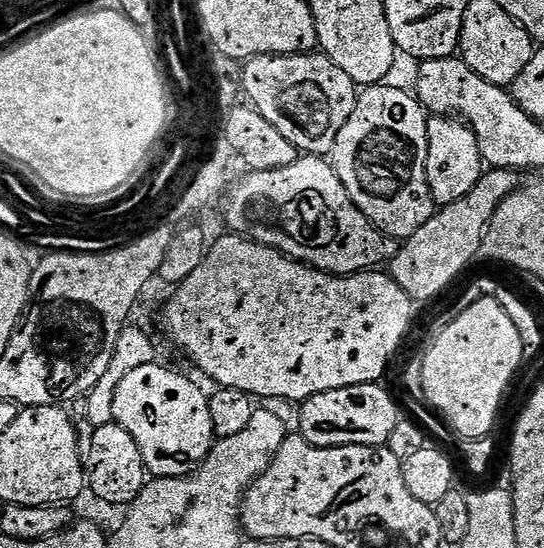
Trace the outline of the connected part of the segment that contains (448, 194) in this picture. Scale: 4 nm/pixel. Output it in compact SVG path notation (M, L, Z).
M456 117L429 118L426 177L432 190L433 201L440 207L445 207L466 197L466 193L470 193L470 189L478 185L485 170L486 164L480 152L478 137L474 137L472 128L467 123Z

